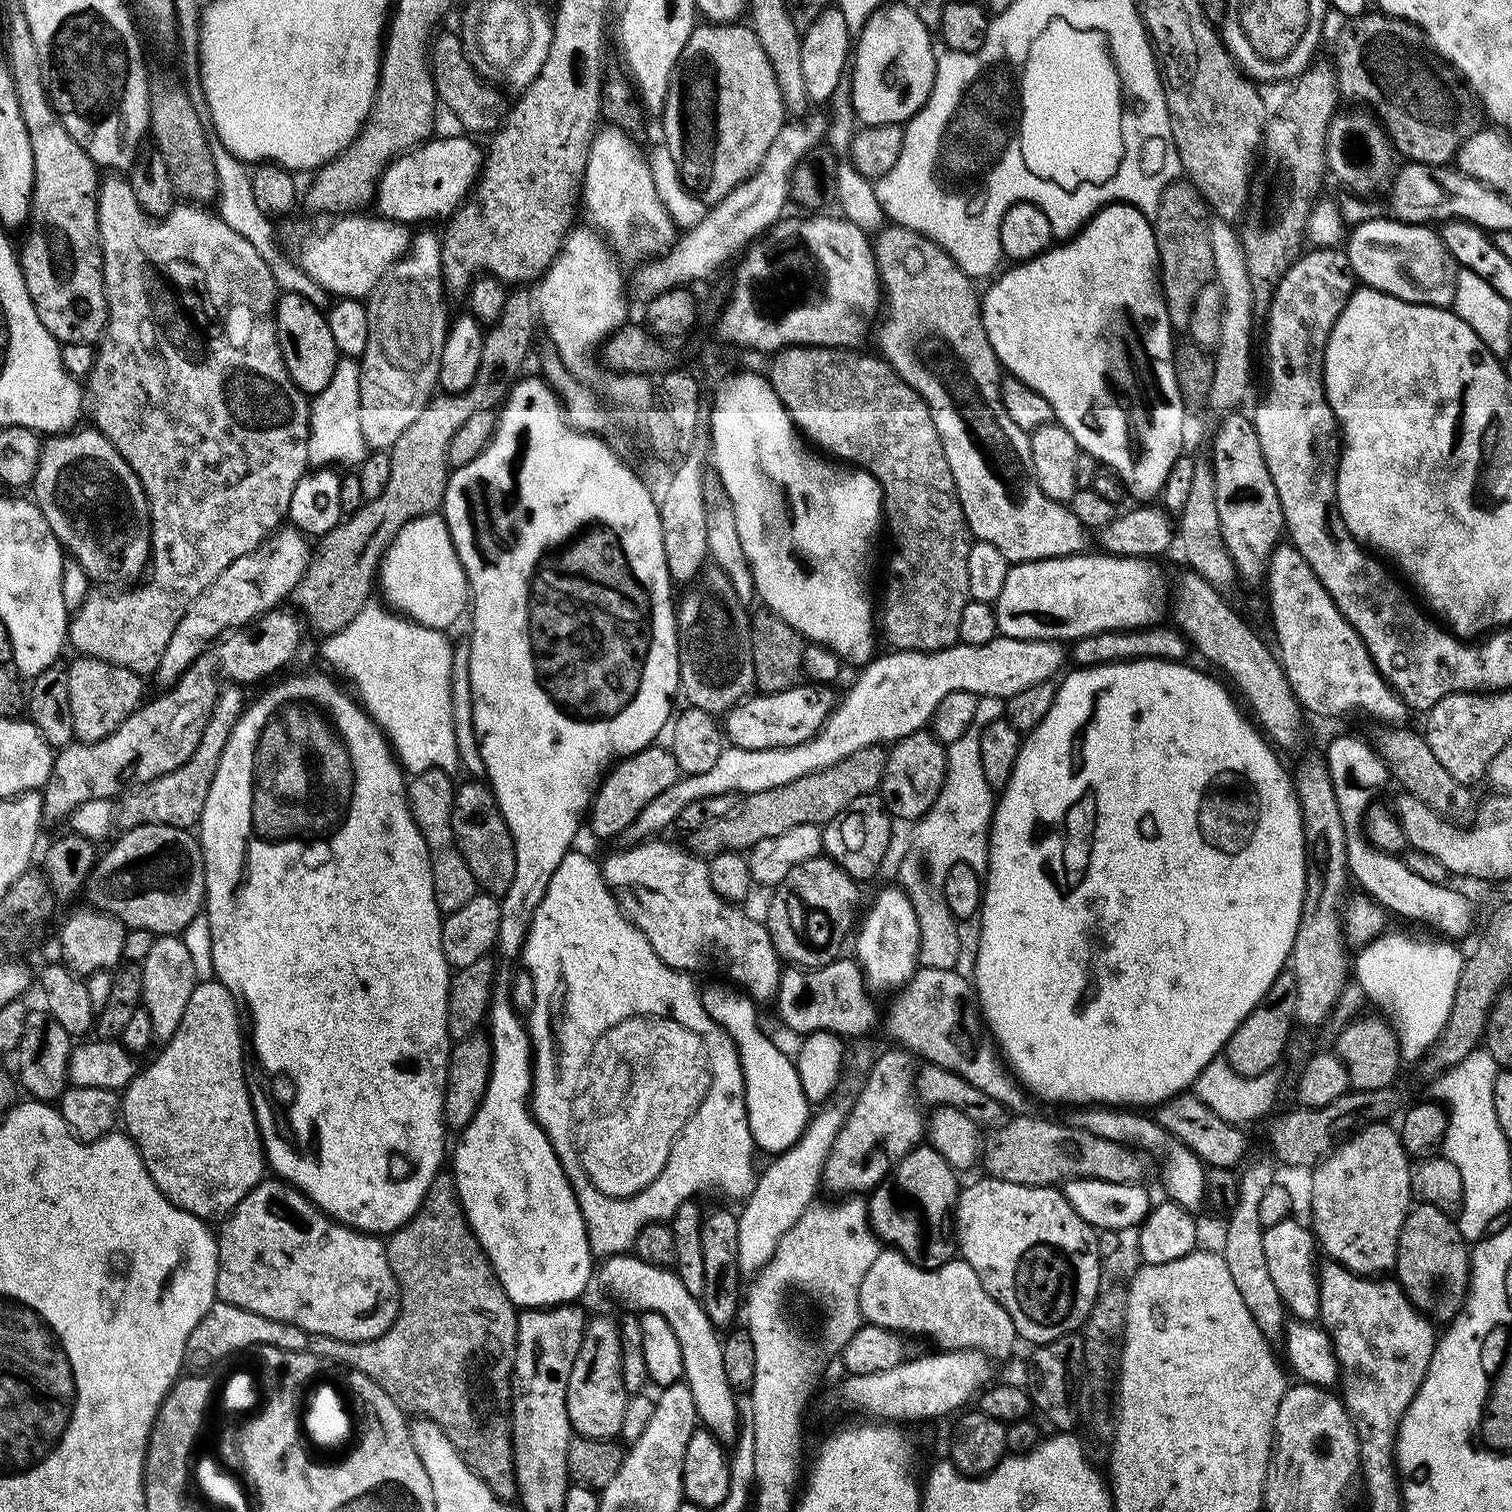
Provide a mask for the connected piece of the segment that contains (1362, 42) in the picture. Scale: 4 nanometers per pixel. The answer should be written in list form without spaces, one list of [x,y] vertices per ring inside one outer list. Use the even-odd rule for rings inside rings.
[[[1368,10],[1351,17],[1345,24],[1348,25],[1336,36],[1334,59],[1339,95],[1371,109],[1405,161],[1441,166],[1455,161],[1460,147],[1482,127],[1482,105],[1460,73],[1444,57],[1436,55],[1424,31],[1408,20],[1386,16],[1379,10]]]

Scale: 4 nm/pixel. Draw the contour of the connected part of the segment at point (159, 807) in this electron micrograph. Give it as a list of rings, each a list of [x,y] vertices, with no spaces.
[[[224,686],[219,691],[213,716],[206,724],[198,748],[190,759],[178,769],[158,777],[148,784],[133,787],[118,804],[118,824],[121,829],[136,828],[140,824],[169,824],[175,828],[191,829],[199,825],[200,815],[206,802],[208,787],[216,773],[218,758],[226,746],[228,732],[234,730],[238,718],[246,707],[246,699],[239,687]]]

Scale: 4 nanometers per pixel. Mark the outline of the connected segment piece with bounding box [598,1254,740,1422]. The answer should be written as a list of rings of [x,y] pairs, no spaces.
[[[621,1254],[619,1256],[610,1256],[603,1261],[604,1264],[599,1265],[598,1268],[598,1280],[600,1276],[600,1284],[604,1287],[604,1292],[613,1300],[616,1304],[622,1304],[626,1311],[636,1312],[635,1314],[643,1314],[646,1312],[657,1312],[662,1314],[662,1318],[666,1318],[666,1322],[670,1322],[670,1330],[674,1332],[674,1338],[678,1338],[678,1346],[682,1346],[682,1366],[684,1367],[683,1379],[686,1381],[688,1388],[691,1390],[691,1393],[694,1394],[694,1404],[696,1406],[696,1419],[700,1422],[708,1422],[704,1420],[732,1420],[732,1422],[739,1421],[740,1410],[738,1407],[738,1399],[736,1400],[737,1393],[730,1386],[730,1382],[726,1382],[726,1369],[722,1367],[722,1350],[724,1345],[722,1343],[721,1333],[713,1326],[710,1322],[710,1318],[706,1313],[704,1313],[703,1303],[695,1296],[690,1294],[690,1290],[686,1290],[686,1286],[682,1286],[680,1277],[676,1275],[675,1271],[671,1267],[659,1268],[658,1266],[650,1266],[650,1262],[642,1262],[635,1254]]]

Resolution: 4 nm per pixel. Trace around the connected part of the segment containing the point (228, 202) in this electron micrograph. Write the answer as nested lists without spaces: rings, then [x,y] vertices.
[[[218,142],[213,143],[211,147],[214,174],[216,175],[214,197],[216,205],[214,208],[222,218],[222,222],[226,222],[226,226],[230,226],[230,230],[234,230],[234,234],[242,234],[242,238],[246,238],[246,242],[250,242],[250,246],[254,246],[254,250],[258,250],[262,262],[266,262],[266,266],[270,266],[272,272],[283,274],[283,272],[290,271],[291,268],[294,268],[293,261],[291,264],[280,253],[272,230],[273,221],[266,214],[262,214],[262,210],[258,210],[258,205],[254,203],[254,190],[250,187],[252,174],[249,165],[245,161],[239,160],[234,154],[230,154],[230,150],[226,150]]]

